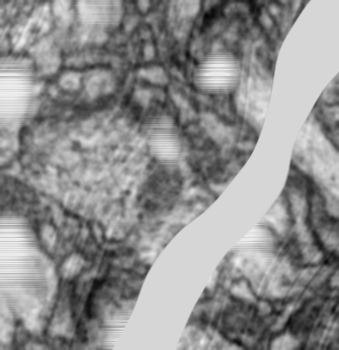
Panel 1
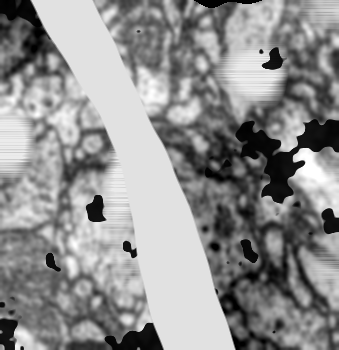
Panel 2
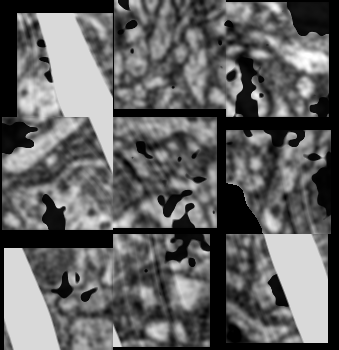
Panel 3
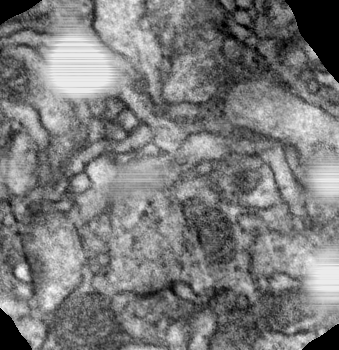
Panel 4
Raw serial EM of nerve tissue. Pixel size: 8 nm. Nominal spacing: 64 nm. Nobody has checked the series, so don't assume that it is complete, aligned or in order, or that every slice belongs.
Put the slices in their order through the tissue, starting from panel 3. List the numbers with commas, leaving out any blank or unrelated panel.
3, 4, 1, 2

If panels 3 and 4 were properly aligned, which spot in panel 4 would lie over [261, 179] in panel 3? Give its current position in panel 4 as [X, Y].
[25, 288]

